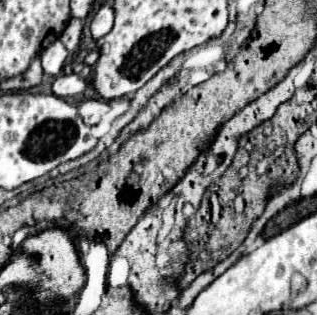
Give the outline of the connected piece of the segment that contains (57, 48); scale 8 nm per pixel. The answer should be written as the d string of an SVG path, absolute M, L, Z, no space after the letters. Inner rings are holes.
M54 41L54 45L50 45L48 49L42 51L42 67L44 67L44 73L50 75L50 77L58 77L64 69L64 63L66 63L66 57L68 57L68 49L64 47L62 41Z

